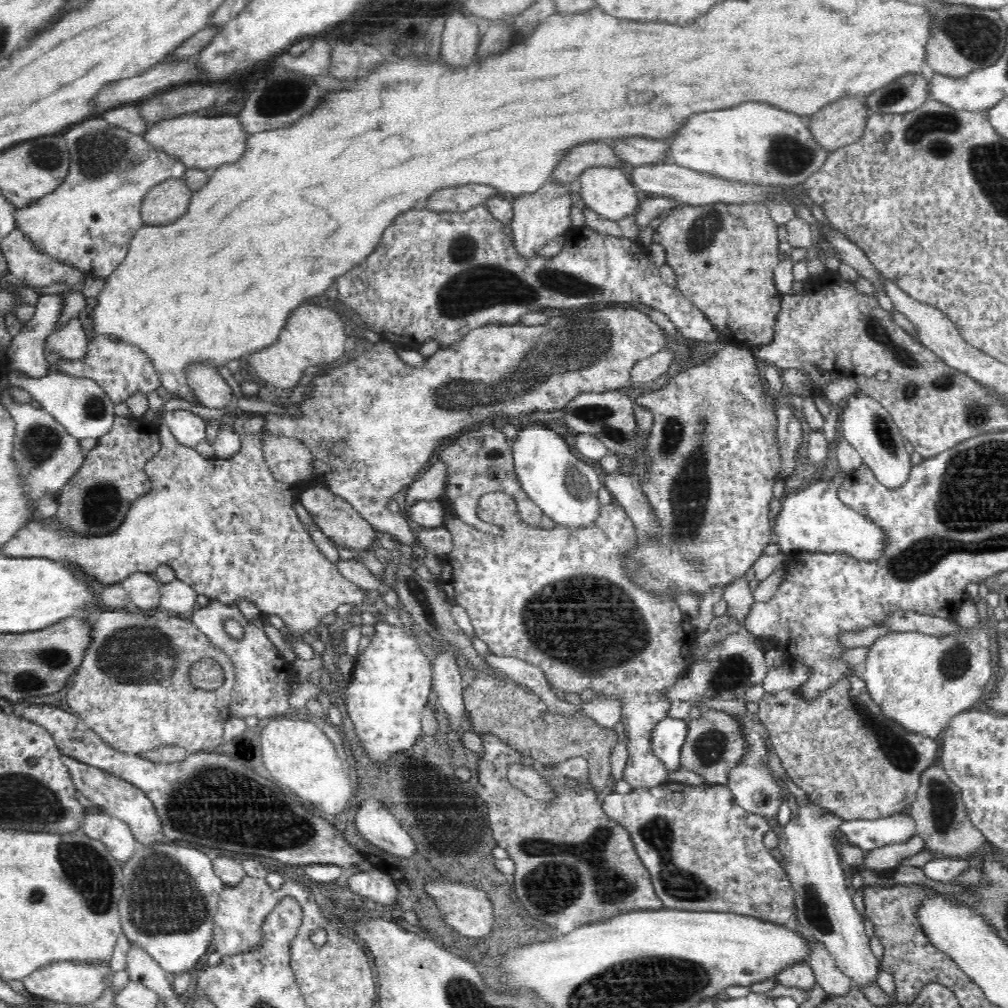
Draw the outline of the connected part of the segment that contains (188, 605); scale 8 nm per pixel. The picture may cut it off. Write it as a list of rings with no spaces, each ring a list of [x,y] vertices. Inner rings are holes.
[[[175,579],[170,583],[161,583],[159,610],[172,614],[188,612],[197,606],[197,591],[186,582]]]

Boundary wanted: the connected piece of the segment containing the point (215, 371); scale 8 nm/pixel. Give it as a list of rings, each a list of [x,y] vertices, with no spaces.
[[[191,364],[186,368],[187,383],[195,400],[206,408],[226,408],[233,395],[231,380],[224,380],[218,368]]]

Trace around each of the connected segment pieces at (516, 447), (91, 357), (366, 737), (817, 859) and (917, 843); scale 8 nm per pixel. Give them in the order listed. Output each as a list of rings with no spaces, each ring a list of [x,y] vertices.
[[[530,424],[524,430],[519,428],[518,436],[510,441],[515,471],[524,492],[546,516],[557,525],[565,527],[586,527],[599,515],[598,489],[603,487],[601,475],[577,458],[566,440],[554,430]]]
[[[94,332],[88,341],[88,352],[84,360],[60,360],[58,368],[73,377],[91,378],[99,383],[113,403],[125,402],[134,393],[148,394],[162,386],[161,377],[153,360],[133,343],[115,339],[112,335]]]
[[[387,622],[375,624],[376,633],[370,644],[364,652],[356,656],[355,666],[351,675],[351,682],[346,687],[345,702],[346,711],[356,726],[356,734],[364,742],[368,756],[372,760],[386,762],[388,758],[400,756],[404,748],[414,746],[419,739],[422,726],[422,711],[429,705],[433,704],[433,694],[431,692],[432,667],[431,663],[419,644],[416,642],[416,636],[412,636],[411,631],[392,626]]]
[[[810,796],[809,800],[810,806],[800,806],[800,816],[791,818],[787,824],[776,829],[780,844],[775,854],[788,872],[794,891],[798,922],[795,929],[804,938],[818,939],[833,954],[838,968],[852,979],[854,988],[863,990],[864,985],[876,982],[881,969],[879,960],[870,949],[863,919],[846,889],[850,881],[844,876],[840,844],[836,838],[842,820],[816,805]]]
[[[915,834],[907,842],[896,842],[896,844],[888,844],[870,850],[867,855],[863,858],[863,863],[856,866],[858,872],[862,868],[870,868],[870,870],[892,870],[898,867],[900,862],[908,856],[917,855],[920,852],[926,851],[927,845],[925,841],[918,835]]]

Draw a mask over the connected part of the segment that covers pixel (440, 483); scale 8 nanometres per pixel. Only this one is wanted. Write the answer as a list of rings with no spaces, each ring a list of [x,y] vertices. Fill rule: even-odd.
[[[435,461],[427,467],[422,478],[416,479],[410,484],[406,492],[406,502],[416,502],[416,500],[436,500],[444,494],[446,490],[446,478],[448,478],[448,467],[446,463]]]

